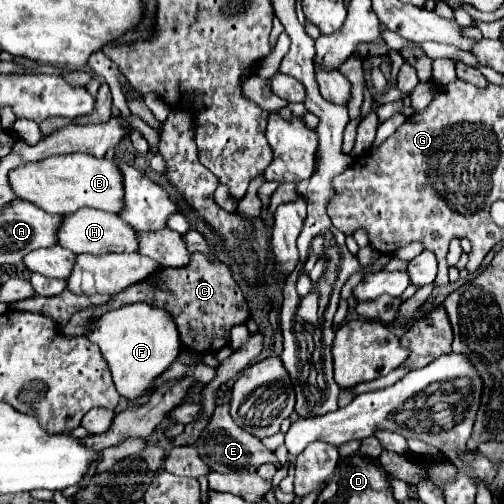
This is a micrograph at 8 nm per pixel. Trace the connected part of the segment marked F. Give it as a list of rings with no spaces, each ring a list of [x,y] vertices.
[[[137,302],[117,310],[105,312],[101,318],[91,322],[87,338],[101,348],[101,356],[107,362],[117,392],[127,400],[137,400],[155,386],[155,380],[173,364],[183,350],[177,324],[171,314],[163,308]]]

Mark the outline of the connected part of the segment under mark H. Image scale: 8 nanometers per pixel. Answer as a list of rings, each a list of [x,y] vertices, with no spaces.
[[[81,208],[65,216],[65,224],[59,232],[59,244],[75,254],[107,254],[107,252],[139,252],[137,232],[117,214],[101,212],[93,208]]]

